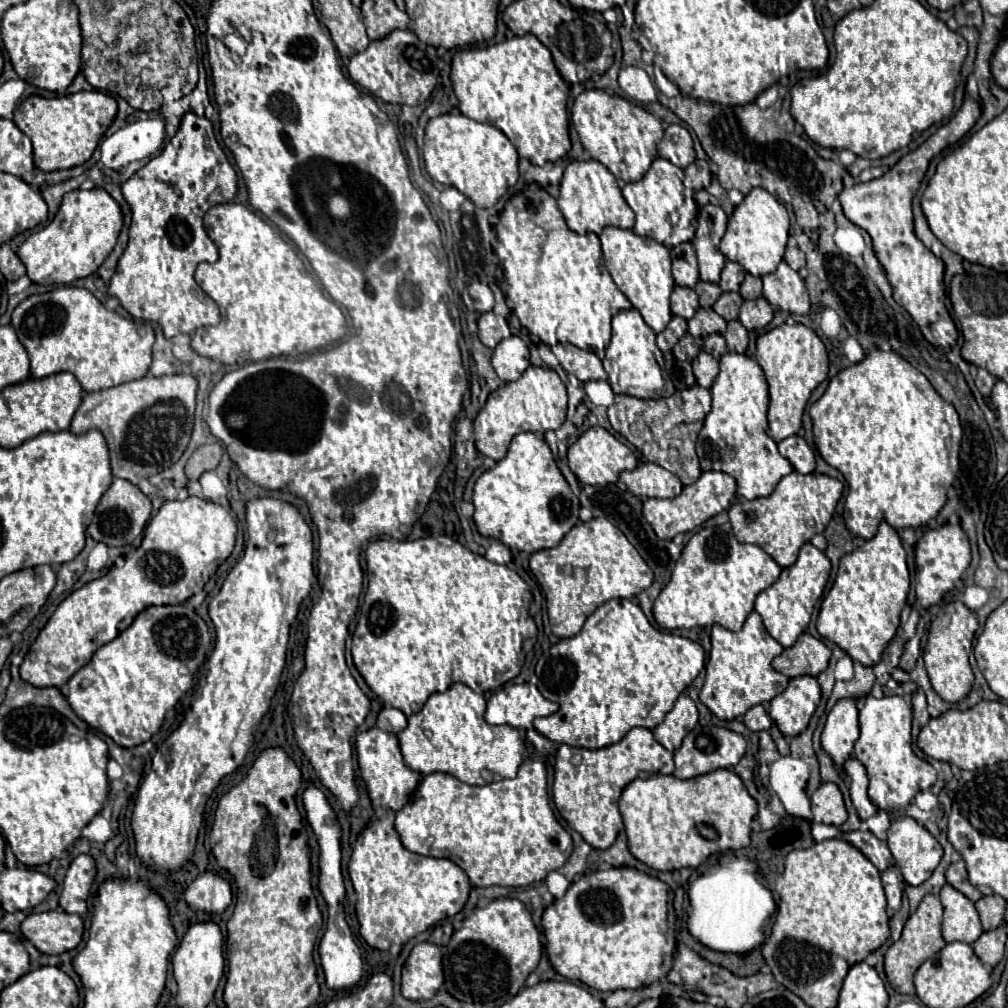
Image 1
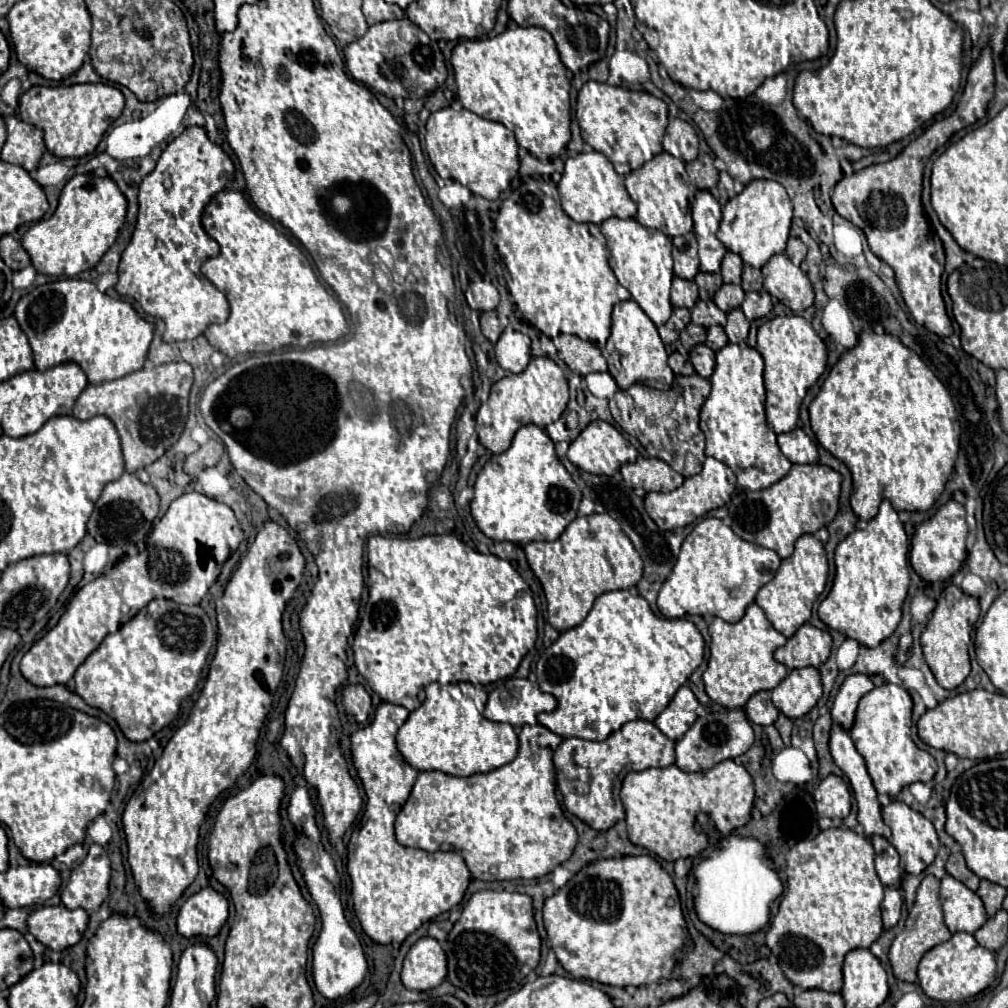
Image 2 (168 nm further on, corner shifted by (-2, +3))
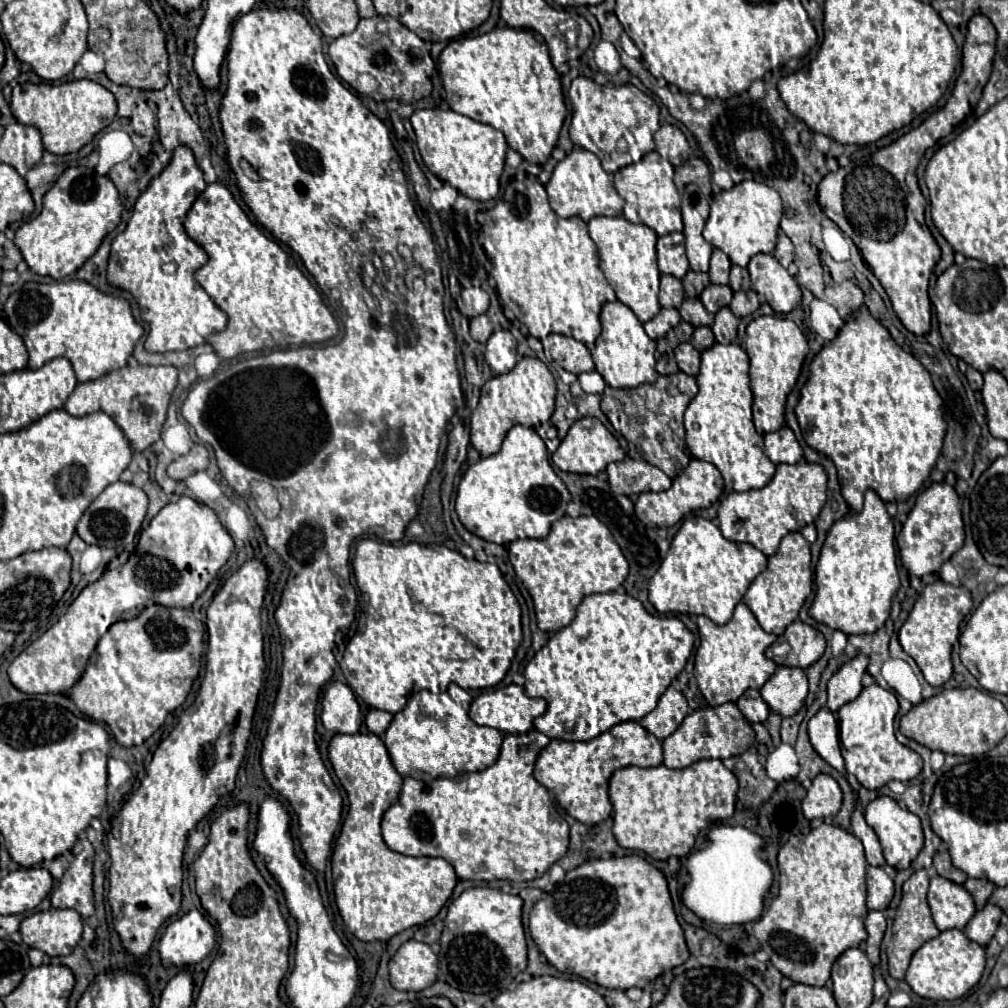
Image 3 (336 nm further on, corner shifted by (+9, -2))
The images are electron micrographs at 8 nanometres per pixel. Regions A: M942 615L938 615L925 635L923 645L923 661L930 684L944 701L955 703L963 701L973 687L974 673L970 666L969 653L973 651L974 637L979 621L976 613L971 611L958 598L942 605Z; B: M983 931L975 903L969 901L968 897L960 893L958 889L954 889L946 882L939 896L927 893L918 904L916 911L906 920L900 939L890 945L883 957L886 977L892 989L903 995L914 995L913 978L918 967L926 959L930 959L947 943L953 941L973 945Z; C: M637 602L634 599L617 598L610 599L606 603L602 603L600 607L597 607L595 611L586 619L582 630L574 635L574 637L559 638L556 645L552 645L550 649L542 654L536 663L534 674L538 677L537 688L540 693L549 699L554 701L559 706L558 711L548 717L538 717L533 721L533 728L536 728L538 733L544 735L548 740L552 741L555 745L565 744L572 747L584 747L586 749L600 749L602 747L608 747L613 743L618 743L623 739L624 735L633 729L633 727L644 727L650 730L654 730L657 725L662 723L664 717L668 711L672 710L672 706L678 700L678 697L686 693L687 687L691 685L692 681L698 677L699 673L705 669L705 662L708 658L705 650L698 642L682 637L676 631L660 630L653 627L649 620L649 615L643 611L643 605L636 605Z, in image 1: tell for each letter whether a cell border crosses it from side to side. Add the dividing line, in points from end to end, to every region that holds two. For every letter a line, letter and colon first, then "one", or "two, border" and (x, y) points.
A: one
B: two, border (939, 896), (942, 908), (940, 931), (946, 943)
C: one

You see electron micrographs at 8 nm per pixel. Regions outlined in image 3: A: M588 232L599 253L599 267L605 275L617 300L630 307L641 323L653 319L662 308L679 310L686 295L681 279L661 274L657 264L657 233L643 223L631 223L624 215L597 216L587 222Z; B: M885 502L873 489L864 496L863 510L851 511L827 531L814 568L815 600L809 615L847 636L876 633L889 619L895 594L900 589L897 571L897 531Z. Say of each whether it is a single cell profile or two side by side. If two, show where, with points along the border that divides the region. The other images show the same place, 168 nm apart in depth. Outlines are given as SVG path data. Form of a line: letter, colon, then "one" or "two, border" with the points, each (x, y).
A: two, border (661, 274), (659, 277), (657, 300), (662, 307)
B: one

